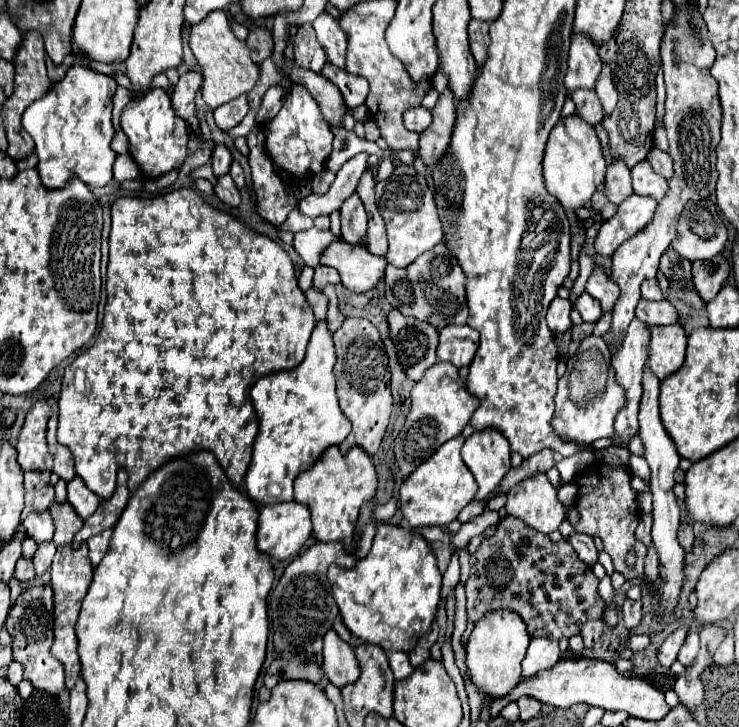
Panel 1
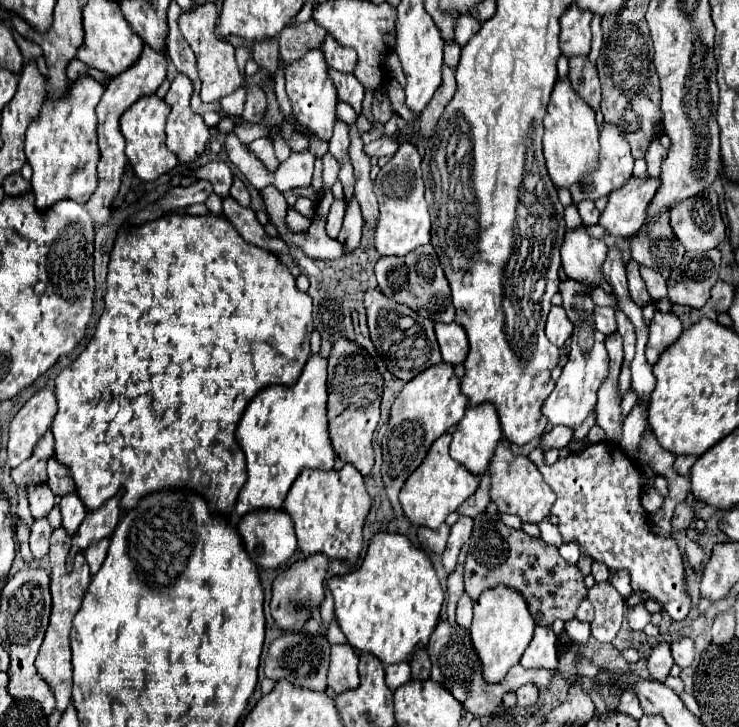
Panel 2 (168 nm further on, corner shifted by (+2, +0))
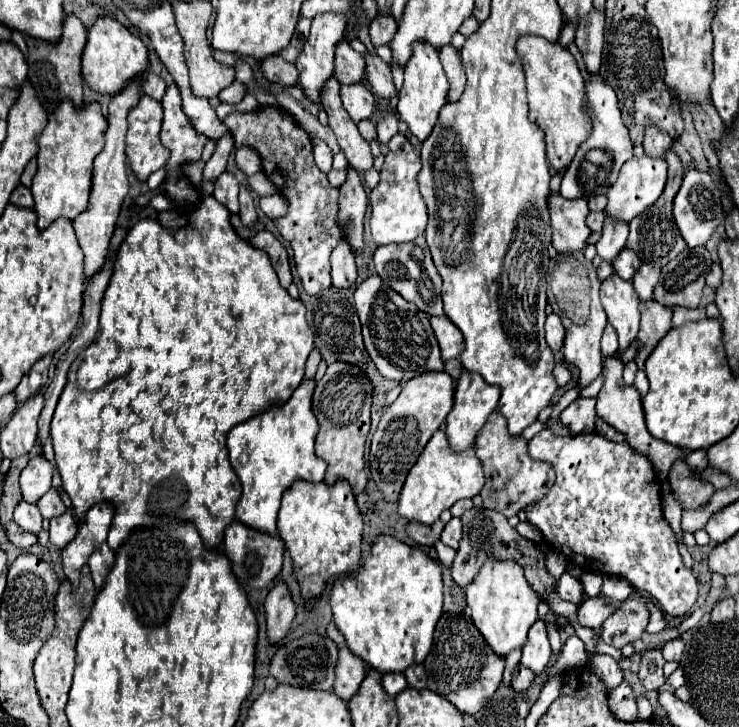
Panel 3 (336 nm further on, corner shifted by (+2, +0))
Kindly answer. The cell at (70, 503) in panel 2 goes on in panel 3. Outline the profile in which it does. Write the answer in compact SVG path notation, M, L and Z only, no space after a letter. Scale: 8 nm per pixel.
M69 510L61 514L61 518L51 520L49 536L51 536L51 544L57 548L65 548L77 536L77 522Z

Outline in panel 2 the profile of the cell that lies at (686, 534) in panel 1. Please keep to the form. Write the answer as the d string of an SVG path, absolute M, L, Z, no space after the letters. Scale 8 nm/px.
M681 502L681 504L675 508L675 516L673 516L673 520L671 520L673 532L683 532L683 530L687 530L687 528L691 526L693 518L695 518L693 508L689 508L685 502Z

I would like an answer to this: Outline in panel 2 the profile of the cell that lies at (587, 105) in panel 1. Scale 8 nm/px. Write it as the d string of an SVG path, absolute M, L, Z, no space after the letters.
M573 58L573 62L569 62L569 82L573 90L597 112L601 106L601 88L597 70L589 58Z

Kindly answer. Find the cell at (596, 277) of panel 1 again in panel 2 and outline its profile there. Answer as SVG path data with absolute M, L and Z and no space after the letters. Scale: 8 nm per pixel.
M585 226L565 234L565 242L561 246L561 258L563 258L563 270L567 272L569 278L593 288L605 282L603 262L607 258L607 246L603 240L589 238Z

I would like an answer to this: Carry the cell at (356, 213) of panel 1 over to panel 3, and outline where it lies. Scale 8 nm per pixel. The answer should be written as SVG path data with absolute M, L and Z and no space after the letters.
M341 240L331 254L331 280L333 280L331 284L335 288L349 288L353 286L355 278L357 278L355 252L345 240Z

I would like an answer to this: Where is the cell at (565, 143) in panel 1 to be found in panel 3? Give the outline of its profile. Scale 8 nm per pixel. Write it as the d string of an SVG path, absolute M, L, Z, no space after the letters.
M521 36L517 40L517 54L527 78L531 118L545 132L547 162L555 170L561 170L571 164L577 146L589 136L589 118L585 118L585 112L581 110L581 102L585 100L583 74L571 52L559 42L547 42L539 36Z

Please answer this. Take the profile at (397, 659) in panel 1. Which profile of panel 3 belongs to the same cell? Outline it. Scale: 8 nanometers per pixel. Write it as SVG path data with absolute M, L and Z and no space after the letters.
M389 672L389 674L383 674L381 678L381 684L385 688L385 692L389 696L397 696L399 692L403 692L407 688L407 680L403 674L397 674L397 672Z

